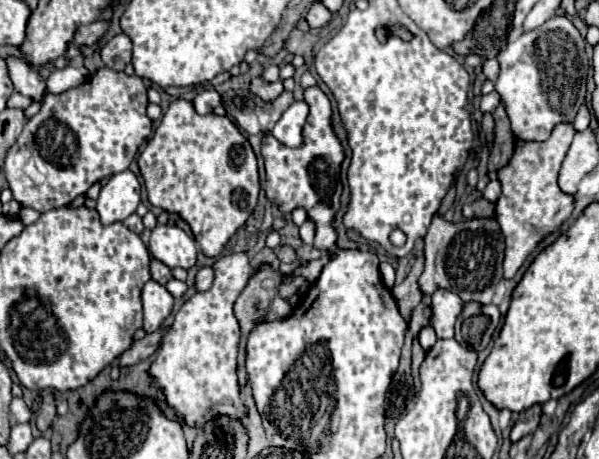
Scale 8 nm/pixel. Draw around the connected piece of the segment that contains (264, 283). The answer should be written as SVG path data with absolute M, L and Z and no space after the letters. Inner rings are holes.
M260 264L260 268L252 274L250 282L246 284L246 288L242 290L242 294L238 296L236 304L234 304L234 314L240 322L240 330L242 330L242 338L240 338L240 352L238 352L238 380L240 384L244 386L246 384L246 370L244 370L244 360L246 360L246 342L248 342L248 336L250 332L254 330L254 326L258 322L276 322L276 320L282 320L282 318L288 318L292 314L292 308L288 304L288 300L284 300L278 292L280 284L284 282L290 282L292 278L300 276L300 268L294 270L292 274L282 274L280 270L274 270L270 264Z

